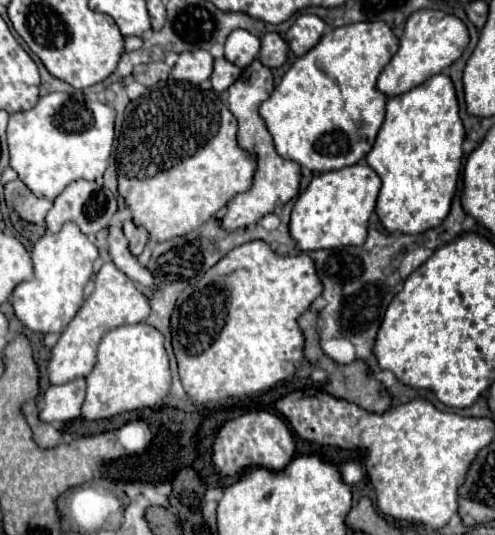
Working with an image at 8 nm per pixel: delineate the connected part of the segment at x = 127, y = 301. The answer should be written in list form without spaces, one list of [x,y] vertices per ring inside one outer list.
[[[106,262],[98,276],[96,276],[96,288],[90,294],[90,298],[84,302],[84,306],[78,310],[74,320],[66,326],[60,340],[52,348],[48,374],[52,384],[64,384],[80,376],[88,376],[96,364],[96,348],[108,330],[122,326],[122,324],[136,324],[144,322],[150,314],[150,302],[148,298],[134,286],[134,282],[114,266],[114,262]]]

